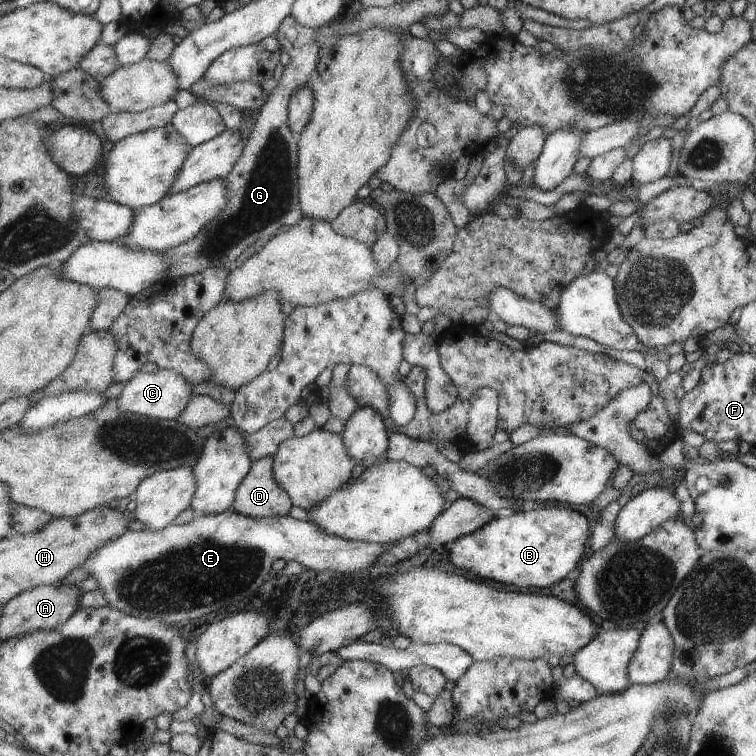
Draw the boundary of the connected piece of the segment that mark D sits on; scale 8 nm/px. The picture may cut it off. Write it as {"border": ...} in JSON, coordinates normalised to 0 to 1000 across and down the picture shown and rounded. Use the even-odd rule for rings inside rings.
{"border":[[[360,602],[333,608],[332,622],[312,646],[306,675],[335,685],[377,683],[385,657],[361,631]]]}

